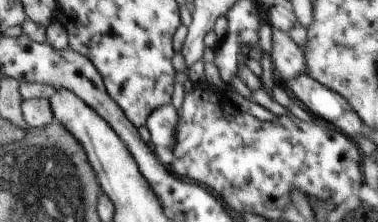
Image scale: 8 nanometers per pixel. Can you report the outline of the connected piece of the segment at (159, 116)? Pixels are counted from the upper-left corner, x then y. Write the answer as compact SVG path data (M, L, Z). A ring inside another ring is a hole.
M164 104L150 113L145 126L150 134L151 147L168 147L172 149L176 141L176 125L180 120L178 111L172 104Z

